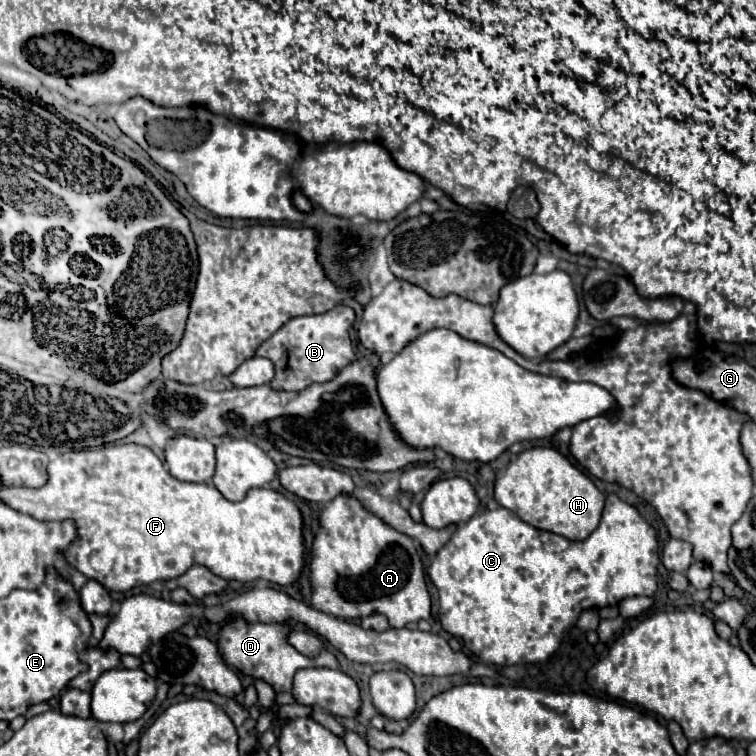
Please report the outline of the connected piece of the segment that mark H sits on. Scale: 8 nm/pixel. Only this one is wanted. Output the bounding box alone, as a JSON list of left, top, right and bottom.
[495,448,605,540]

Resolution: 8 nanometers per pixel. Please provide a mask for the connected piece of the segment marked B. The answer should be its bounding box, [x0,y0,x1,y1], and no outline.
[257,306,355,392]

